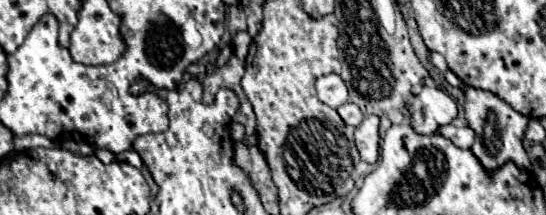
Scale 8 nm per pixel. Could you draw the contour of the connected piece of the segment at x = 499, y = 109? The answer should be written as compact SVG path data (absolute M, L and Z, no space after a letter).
M470 86L464 88L464 114L466 114L468 126L476 132L476 142L472 146L472 152L476 154L476 158L482 162L482 166L486 170L494 170L508 160L512 160L520 168L530 170L530 158L522 144L526 126L530 122L528 116L516 112L512 106L508 106L496 94L486 92L486 90L476 90Z

